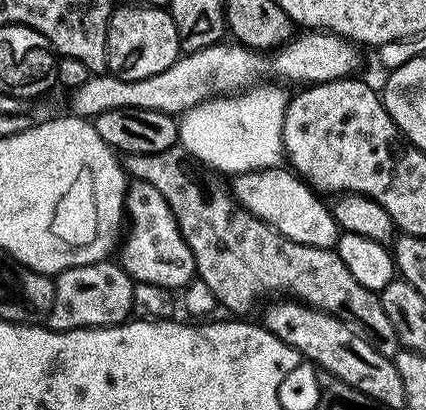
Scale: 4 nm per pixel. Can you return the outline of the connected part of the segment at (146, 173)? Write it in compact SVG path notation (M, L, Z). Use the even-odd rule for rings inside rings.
M174 149L163 153L147 153L136 160L133 171L138 180L155 185L159 193L163 193L163 201L171 209L179 229L183 233L183 241L191 249L197 266L196 278L203 280L211 293L215 293L218 304L222 308L234 311L234 316L245 317L253 307L253 299L260 295L277 295L280 291L287 291L288 296L317 308L318 311L327 311L330 315L338 316L346 321L352 321L367 336L375 350L383 357L396 360L398 351L402 350L401 342L397 340L395 325L391 325L387 313L383 313L383 305L378 292L365 289L351 275L347 265L339 261L336 250L319 249L299 245L290 239L284 239L274 227L268 227L263 220L255 218L250 211L244 211L237 200L221 183L213 179L204 179L196 171L194 164L187 158L185 151Z

